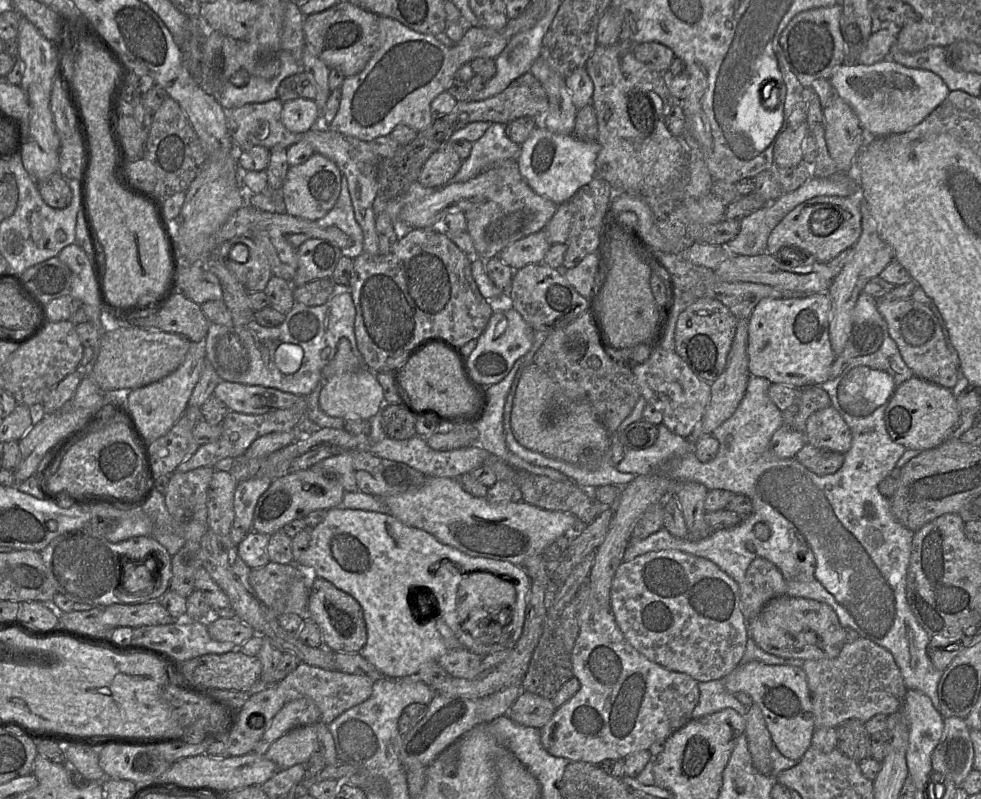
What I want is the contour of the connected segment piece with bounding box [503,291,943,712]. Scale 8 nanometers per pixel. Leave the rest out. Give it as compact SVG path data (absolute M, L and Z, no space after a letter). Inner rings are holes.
M862 291L853 310L853 321L854 324L873 322L879 325L883 332L883 342L876 352L852 359L836 378L821 384L821 388L830 397L831 405L842 416L852 435L851 447L844 455L843 465L833 474L819 476L805 468L796 459L780 459L773 454L770 449L770 439L773 433L783 425L782 413L768 397L767 392L771 382L752 375L749 376L744 396L732 416L712 432L719 446L715 457L709 462L700 462L695 456L693 444L686 438L670 432L663 423L657 425L658 435L653 445L640 450L626 450L624 458L617 465L602 466L596 470L589 470L529 450L515 439L510 417L522 371L526 366L534 363L535 353L550 333L541 331L534 331L532 347L523 357L523 365L516 373L506 398L503 411L506 445L512 453L526 462L555 469L589 491L597 515L610 506L604 505L596 498L594 495L596 487L609 484L624 487L636 475L645 475L654 471L662 472L672 480L701 483L709 490L724 489L733 494L748 496L752 501L753 510L749 515L744 516L738 525L712 531L707 537L695 540L677 538L663 527L644 539L630 542L624 551L623 561L630 561L652 551L677 550L712 561L740 584L745 578L750 563L756 557L765 558L781 571L786 581L787 595L817 600L829 605L844 628L851 628L860 635L860 638L871 640L887 649L900 669L906 688L917 690L928 696L934 708L940 712L938 684L943 672L933 666L927 654L927 646L932 638L917 622L906 598L906 577L915 533L897 521L891 511L890 500L878 490L879 483L889 476L906 451L904 446L895 443L889 436L885 426L884 412L897 388L914 373L904 362L897 344L890 336L888 324L877 309L877 299ZM760 523L768 527L766 540L758 538L755 534L755 526Z

